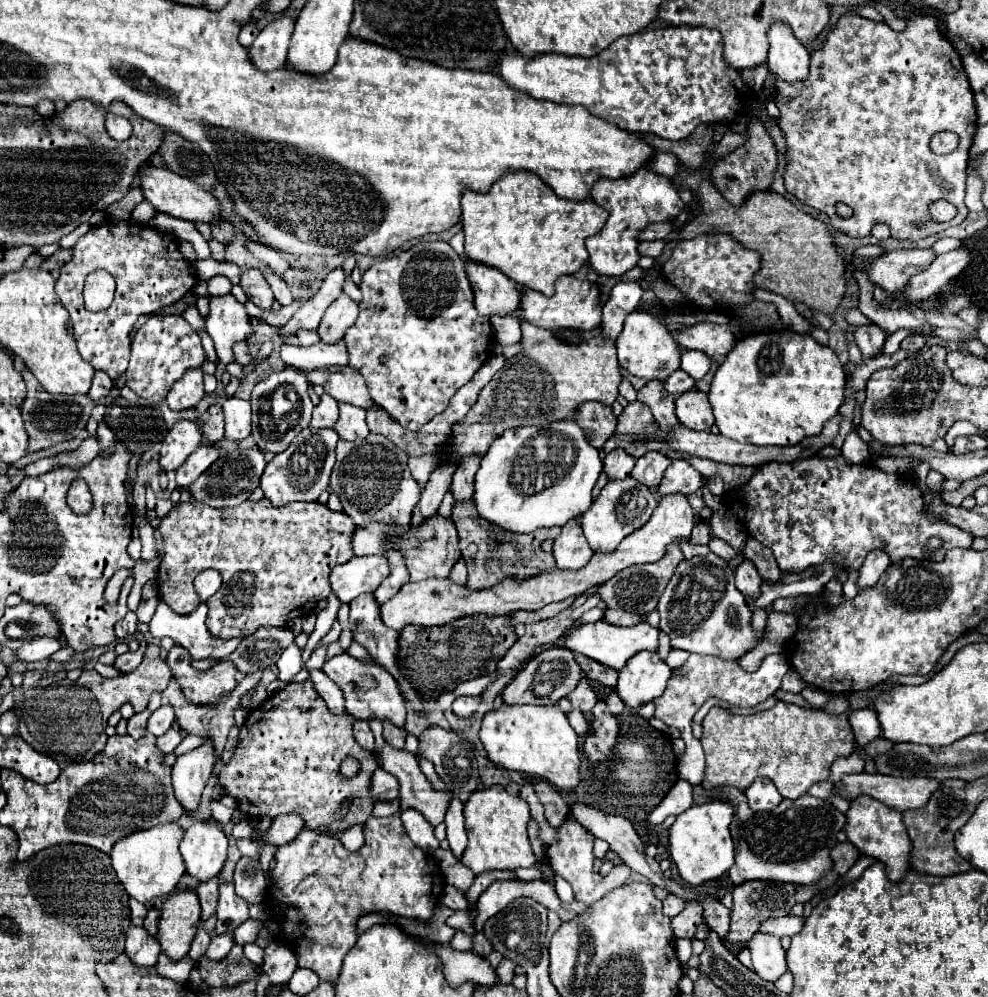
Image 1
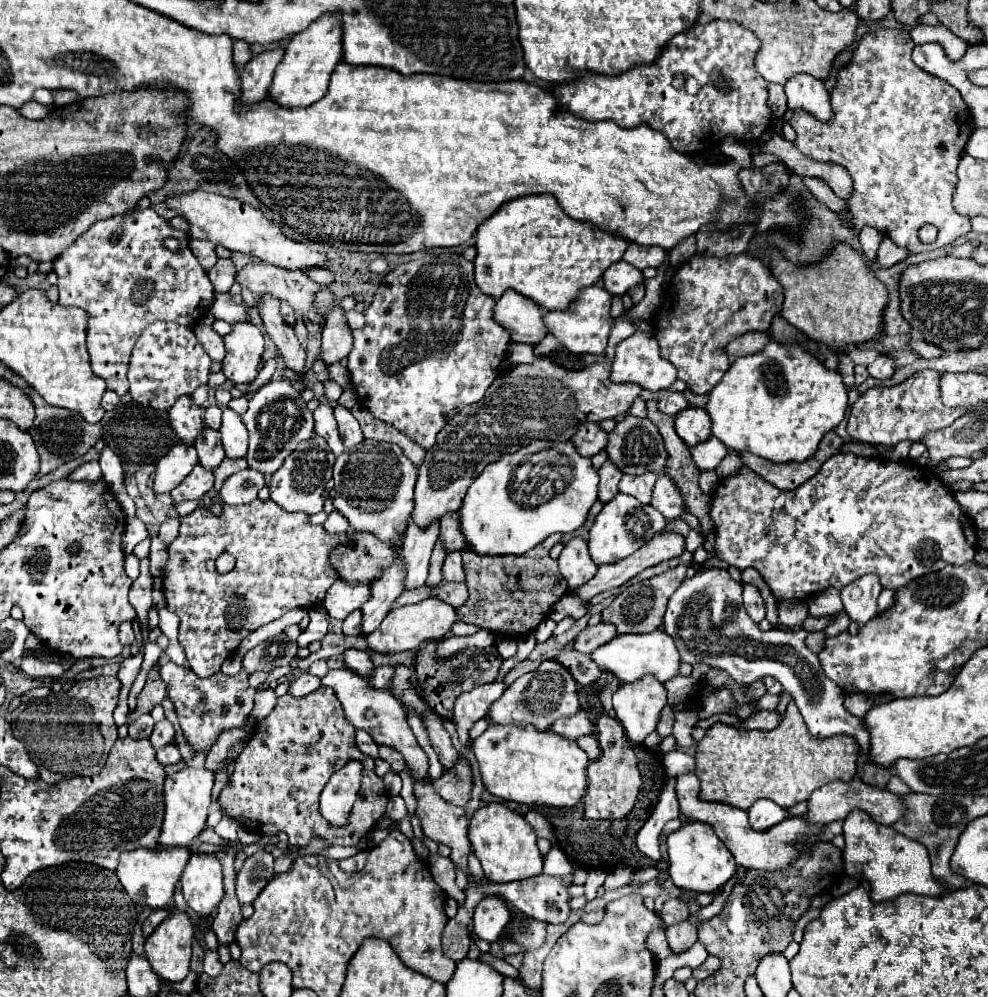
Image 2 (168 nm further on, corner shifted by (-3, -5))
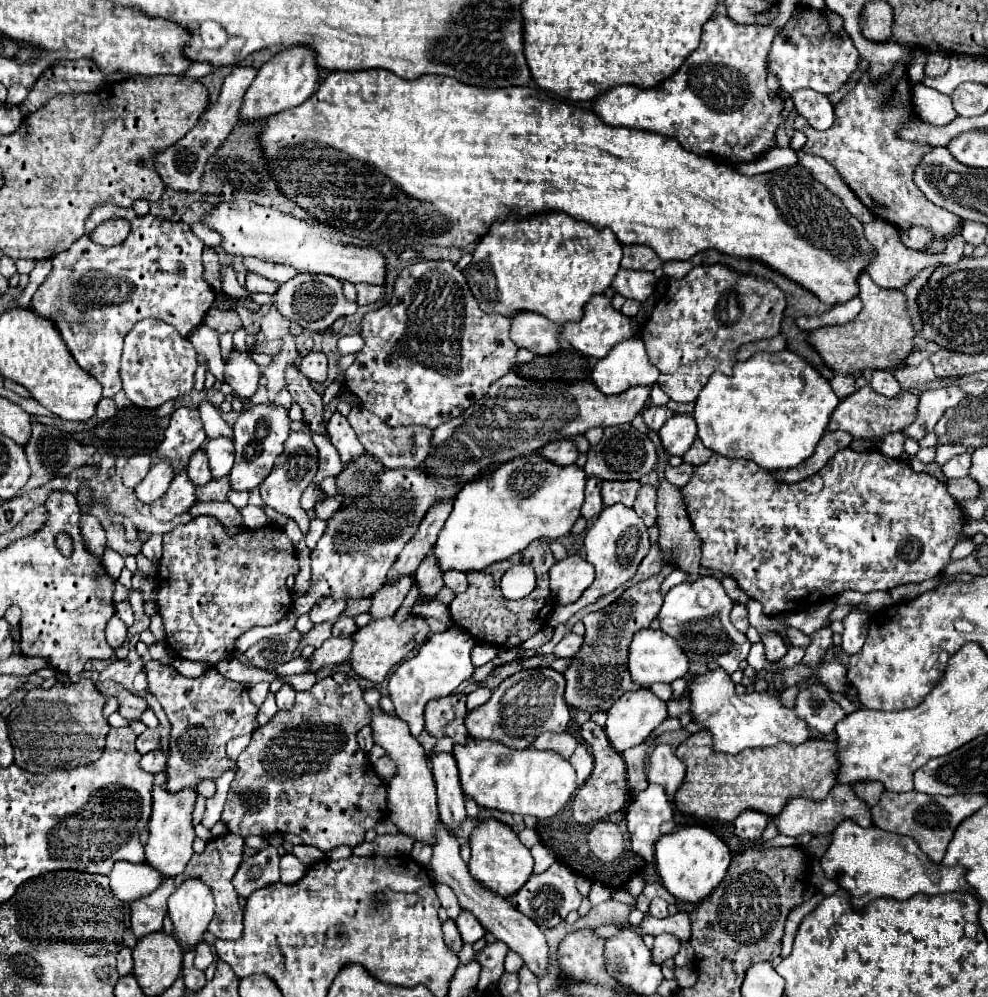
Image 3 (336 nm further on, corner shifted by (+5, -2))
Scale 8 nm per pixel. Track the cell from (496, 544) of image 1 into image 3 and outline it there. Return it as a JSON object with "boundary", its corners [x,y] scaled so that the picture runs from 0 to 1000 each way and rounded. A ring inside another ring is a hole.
{"boundary":[[[545,541],[545,545],[536,545],[536,549],[528,553],[528,557],[520,557],[520,561],[512,561],[512,565],[500,565],[500,569],[492,569],[492,573],[472,573],[474,591],[470,595],[464,595],[453,609],[460,625],[472,631],[474,635],[478,635],[488,645],[498,645],[504,649],[528,647],[534,639],[538,639],[545,631],[549,631],[555,625],[557,615],[563,609],[561,601],[557,601],[557,587],[555,587],[557,583],[555,573],[561,567],[561,563],[563,561],[559,559],[555,545],[551,541]],[[524,565],[532,565],[540,569],[543,589],[534,599],[526,603],[514,603],[506,595],[506,579],[512,575],[512,571]]]}

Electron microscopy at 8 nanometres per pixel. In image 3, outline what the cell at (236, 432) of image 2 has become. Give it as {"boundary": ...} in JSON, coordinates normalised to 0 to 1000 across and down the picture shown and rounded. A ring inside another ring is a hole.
{"boundary":[[[219,438],[213,440],[209,446],[209,456],[213,462],[213,472],[215,478],[227,478],[233,474],[235,464],[237,464],[237,442],[233,438]]]}

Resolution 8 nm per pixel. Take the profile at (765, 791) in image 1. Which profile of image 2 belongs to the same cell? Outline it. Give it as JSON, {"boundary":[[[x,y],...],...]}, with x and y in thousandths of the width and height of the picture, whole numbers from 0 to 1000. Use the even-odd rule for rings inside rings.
{"boundary":[[[765,802],[757,812],[759,828],[767,835],[777,832],[779,828],[785,828],[796,820],[796,812],[779,802]]]}

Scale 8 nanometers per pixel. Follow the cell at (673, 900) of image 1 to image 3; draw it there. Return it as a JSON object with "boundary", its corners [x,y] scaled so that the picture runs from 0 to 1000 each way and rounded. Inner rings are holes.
{"boundary":[[[668,900],[660,902],[656,916],[662,918],[662,920],[666,920],[666,922],[672,922],[672,920],[676,920],[676,906],[672,902],[668,902]]]}

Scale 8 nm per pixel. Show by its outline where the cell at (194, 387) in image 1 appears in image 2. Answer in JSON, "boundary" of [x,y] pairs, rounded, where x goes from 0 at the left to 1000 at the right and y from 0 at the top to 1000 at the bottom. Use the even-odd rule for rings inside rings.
{"boundary":[[[190,397],[180,399],[180,403],[172,409],[172,425],[178,433],[178,437],[182,439],[182,443],[188,447],[194,447],[198,437],[206,429],[204,409],[198,407]]]}

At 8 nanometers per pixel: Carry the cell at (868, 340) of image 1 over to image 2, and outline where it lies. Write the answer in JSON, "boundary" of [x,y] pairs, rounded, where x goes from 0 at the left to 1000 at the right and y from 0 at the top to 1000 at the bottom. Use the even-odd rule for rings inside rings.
{"boundary":[[[889,357],[887,363],[879,367],[879,373],[887,381],[899,381],[905,377],[905,361],[901,357]]]}

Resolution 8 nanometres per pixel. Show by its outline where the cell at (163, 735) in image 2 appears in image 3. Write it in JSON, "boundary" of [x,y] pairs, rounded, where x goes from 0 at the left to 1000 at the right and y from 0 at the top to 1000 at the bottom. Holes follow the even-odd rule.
{"boundary":[[[148,731],[144,737],[138,741],[138,751],[146,757],[150,753],[156,753],[162,749],[162,735],[158,731]]]}

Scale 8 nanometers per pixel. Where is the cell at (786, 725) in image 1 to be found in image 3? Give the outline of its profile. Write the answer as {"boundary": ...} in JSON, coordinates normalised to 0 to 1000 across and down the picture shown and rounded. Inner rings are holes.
{"boundary":[[[709,733],[698,737],[685,751],[686,761],[694,765],[694,779],[682,807],[690,815],[704,817],[706,821],[725,821],[729,825],[743,823],[749,813],[765,811],[775,817],[787,817],[798,801],[818,799],[834,801],[846,787],[848,775],[848,745],[838,741],[818,741],[816,745],[785,745],[781,749],[755,751],[745,757],[725,755],[721,737]]]}

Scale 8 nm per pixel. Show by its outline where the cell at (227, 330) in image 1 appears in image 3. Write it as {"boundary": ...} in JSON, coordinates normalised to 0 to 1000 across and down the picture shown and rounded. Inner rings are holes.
{"boundary":[[[235,348],[229,362],[227,382],[237,390],[239,396],[243,396],[245,400],[253,400],[261,390],[263,368],[255,362],[251,352],[241,352],[239,348]]]}

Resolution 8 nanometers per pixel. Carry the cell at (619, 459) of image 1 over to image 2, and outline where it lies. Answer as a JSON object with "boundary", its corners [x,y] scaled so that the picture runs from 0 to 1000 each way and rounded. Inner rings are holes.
{"boundary":[[[611,463],[609,469],[605,471],[607,475],[607,487],[605,487],[605,502],[609,506],[615,506],[623,495],[626,495],[626,483],[630,479],[630,473],[619,465]]]}

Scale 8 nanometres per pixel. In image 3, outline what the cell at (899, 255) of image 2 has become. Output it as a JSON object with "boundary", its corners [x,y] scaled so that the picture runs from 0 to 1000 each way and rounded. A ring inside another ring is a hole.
{"boundary":[[[883,222],[879,226],[874,226],[874,236],[877,236],[877,242],[885,248],[885,256],[881,258],[881,264],[877,266],[877,274],[885,280],[887,286],[891,288],[897,288],[897,290],[911,290],[915,288],[931,270],[935,268],[941,268],[941,266],[962,266],[962,264],[970,264],[970,260],[976,256],[976,240],[972,236],[968,236],[953,254],[949,256],[935,256],[931,252],[925,252],[921,248],[917,248],[909,236],[909,232],[897,224],[897,222]]]}

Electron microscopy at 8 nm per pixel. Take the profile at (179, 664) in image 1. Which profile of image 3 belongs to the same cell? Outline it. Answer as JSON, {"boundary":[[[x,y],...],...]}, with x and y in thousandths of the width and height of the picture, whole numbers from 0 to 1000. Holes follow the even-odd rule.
{"boundary":[[[150,663],[146,673],[150,677],[152,695],[162,703],[174,727],[168,791],[178,795],[188,789],[198,789],[206,779],[221,781],[229,771],[239,769],[229,757],[229,745],[241,737],[251,737],[261,729],[261,711],[251,701],[251,689],[229,681],[219,669],[198,681],[190,681],[174,667],[158,663]]]}

